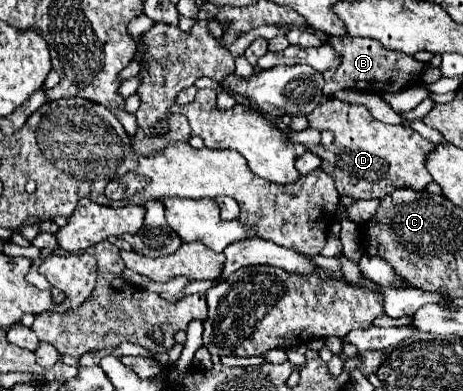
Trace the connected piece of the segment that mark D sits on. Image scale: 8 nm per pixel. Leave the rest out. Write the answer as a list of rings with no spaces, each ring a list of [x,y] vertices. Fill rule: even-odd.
[[[332,97],[308,115],[308,127],[318,131],[328,129],[334,133],[332,145],[310,147],[310,153],[322,159],[320,167],[336,181],[340,197],[348,195],[354,199],[380,199],[398,187],[420,191],[432,181],[424,161],[434,149],[434,143],[420,137],[412,127],[388,125],[374,119],[362,105],[346,105]]]

